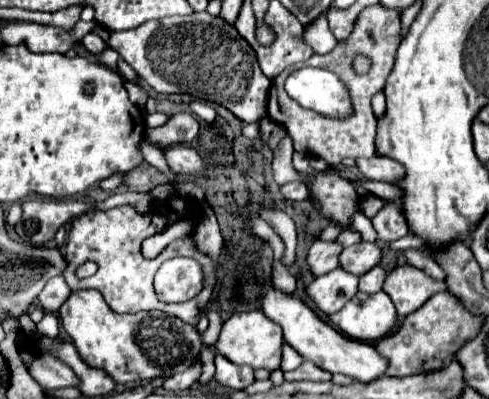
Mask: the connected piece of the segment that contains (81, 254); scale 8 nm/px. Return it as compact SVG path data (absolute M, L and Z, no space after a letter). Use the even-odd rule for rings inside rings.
M180 192L170 194L164 200L152 200L150 204L150 212L140 214L134 210L134 206L118 206L112 210L88 210L84 214L80 214L78 218L74 218L72 228L68 232L68 242L64 246L64 258L68 262L66 272L62 274L66 284L70 286L70 290L84 290L84 288L94 288L98 292L102 292L106 304L116 312L116 314L132 314L132 312L142 312L142 310L160 310L166 312L170 316L176 316L188 324L194 324L196 318L206 310L216 286L218 286L218 278L216 278L216 268L210 260L210 256L204 256L204 252L200 252L196 248L196 242L192 240L192 236L196 234L196 224L198 224L198 202L190 196L182 196ZM186 220L192 224L192 230L182 236L180 240L170 242L164 252L154 258L154 260L146 260L140 252L140 244L144 238L154 236L164 232L166 228L170 228L172 224ZM174 256L190 256L194 260L198 260L202 264L204 270L204 290L200 292L200 296L186 300L182 304L164 304L158 300L158 296L154 294L154 274L160 268L160 264L164 260L170 260ZM92 261L98 264L98 272L90 278L78 280L76 278L76 268L82 262Z

